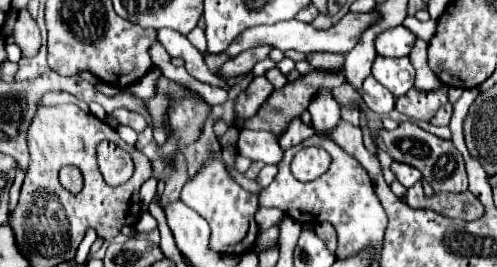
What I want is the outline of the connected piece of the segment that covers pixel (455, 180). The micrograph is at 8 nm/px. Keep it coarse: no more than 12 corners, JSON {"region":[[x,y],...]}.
{"region":[[405,121],[377,145],[419,169],[435,193],[467,191],[449,139]]}

